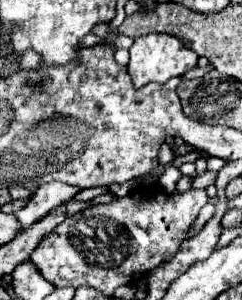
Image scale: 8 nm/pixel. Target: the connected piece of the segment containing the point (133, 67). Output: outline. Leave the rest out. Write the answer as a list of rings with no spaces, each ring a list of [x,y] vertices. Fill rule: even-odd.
[[[146,34],[134,38],[134,44],[130,46],[130,64],[128,74],[132,76],[134,88],[142,88],[150,82],[164,84],[174,76],[182,76],[186,70],[194,68],[198,64],[198,54],[190,48],[186,48],[176,36],[170,34]]]

